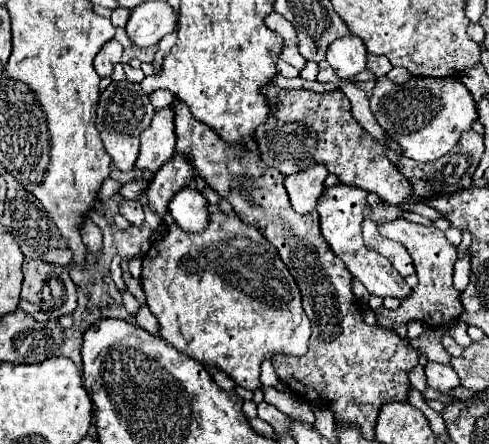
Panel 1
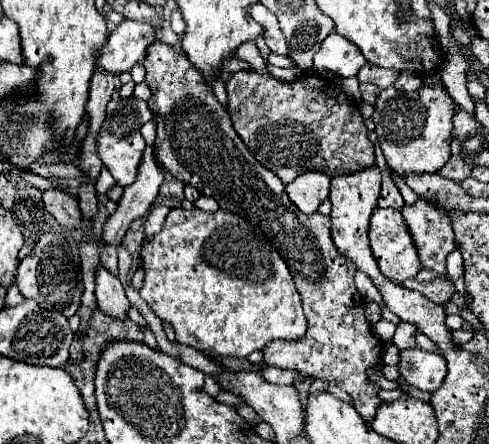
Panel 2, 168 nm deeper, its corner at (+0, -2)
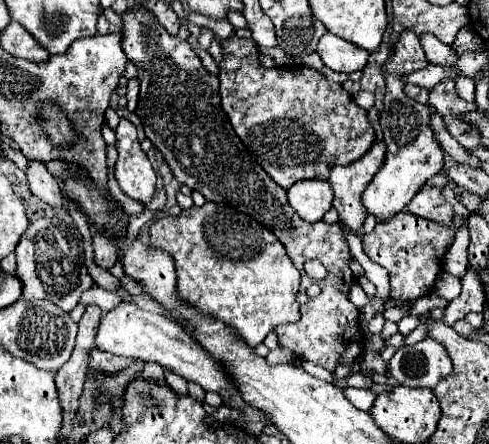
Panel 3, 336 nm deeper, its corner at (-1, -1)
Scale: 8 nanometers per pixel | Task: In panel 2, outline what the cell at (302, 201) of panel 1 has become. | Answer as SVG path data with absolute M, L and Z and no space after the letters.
M310 170L300 176L296 176L288 186L286 194L290 200L304 212L312 214L318 210L322 200L328 198L328 188L330 188L330 176L322 170Z

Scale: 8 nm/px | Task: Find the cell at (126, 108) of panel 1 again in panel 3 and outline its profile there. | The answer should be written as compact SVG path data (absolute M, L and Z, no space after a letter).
M121 119L115 135L115 147L119 153L115 165L115 179L127 197L147 205L155 193L155 171L139 145L137 129L131 121Z

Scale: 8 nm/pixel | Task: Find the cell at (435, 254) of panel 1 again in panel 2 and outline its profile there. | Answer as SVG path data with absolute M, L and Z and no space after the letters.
M418 198L416 206L404 208L402 214L420 256L422 270L430 270L446 280L446 256L456 248L450 220L424 198Z

